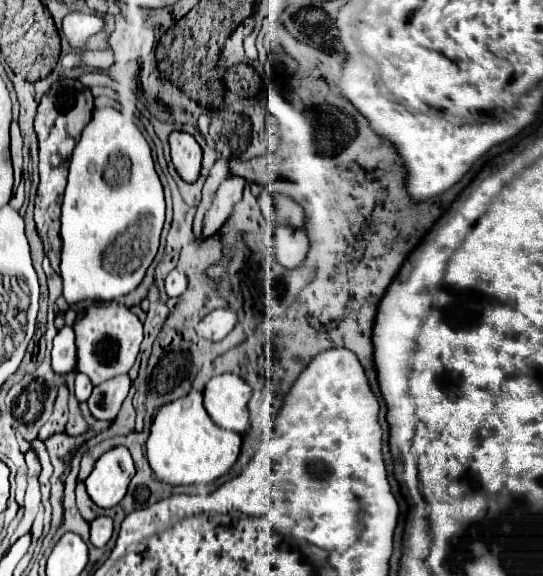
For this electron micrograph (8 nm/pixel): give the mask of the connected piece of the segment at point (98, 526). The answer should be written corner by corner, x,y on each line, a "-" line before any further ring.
98,517
90,523
90,541
96,547
104,547
114,533
112,517

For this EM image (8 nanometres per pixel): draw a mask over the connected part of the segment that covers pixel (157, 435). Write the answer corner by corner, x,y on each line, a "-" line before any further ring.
192,389
186,397
168,407
160,407
146,441
146,453
156,477
170,485
210,483
226,475
238,459
242,435
236,431
220,429
210,419
202,403
202,391

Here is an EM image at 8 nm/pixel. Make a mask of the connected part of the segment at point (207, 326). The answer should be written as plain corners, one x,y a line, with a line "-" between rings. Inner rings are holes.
228,307
216,309
216,311
212,311
210,315
206,315
200,321
198,331
200,331
202,337
206,337
210,341
220,341
220,339
224,339
234,329
236,319
238,317
236,317
236,313
232,309
228,309

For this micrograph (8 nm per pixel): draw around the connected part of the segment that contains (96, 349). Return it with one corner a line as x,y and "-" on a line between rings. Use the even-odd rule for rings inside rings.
82,301
78,307
84,307
84,315
72,325
76,333
76,347
78,347
78,365
76,369
90,377
92,385
100,385
112,377
124,375
132,369
140,343
142,343
142,323
140,319
130,311
130,307
116,303
116,301
-
102,341
112,341
112,355
104,357
102,351
108,351

